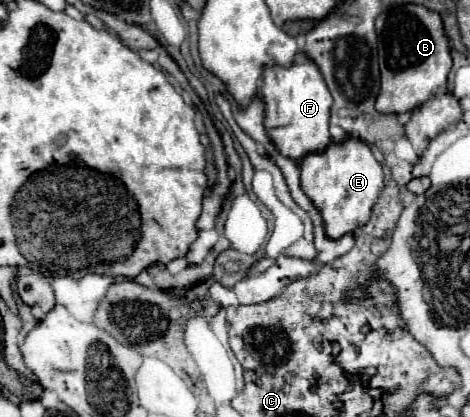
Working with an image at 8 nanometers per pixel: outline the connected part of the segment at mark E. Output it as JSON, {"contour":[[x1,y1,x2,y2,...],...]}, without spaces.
{"contour":[[350,136,348,140,342,140,342,142,330,142,326,146,326,150,306,154,300,160,300,166,302,166,302,178,300,178,302,190,306,192,306,196,310,196,314,206,322,212,322,218,326,220,326,234,328,236,338,238,338,236,344,236,346,232,354,232,358,224,366,224,366,220,370,218,372,206,384,188,382,166,374,158,374,154,370,152,366,142,362,142,358,136,354,136,354,138]]}

